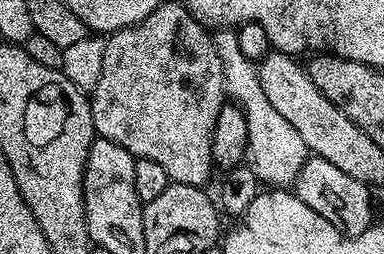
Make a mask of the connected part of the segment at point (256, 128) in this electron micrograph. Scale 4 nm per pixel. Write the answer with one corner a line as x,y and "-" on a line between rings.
218,28
213,31
214,47
216,56
220,56
222,75
226,85
227,95
242,107
244,116
248,122
248,164
256,172
259,183
286,182
292,184
304,168
308,151
304,139
296,133
296,128
272,108
268,96
264,96
264,88
260,88
260,76
258,67
248,56
240,52
237,39
238,31
234,28

